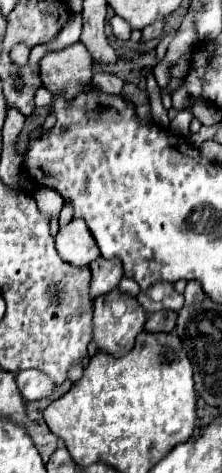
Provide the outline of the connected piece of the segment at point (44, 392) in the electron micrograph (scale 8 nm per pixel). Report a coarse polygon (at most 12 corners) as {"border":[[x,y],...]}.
{"border":[[20,371],[16,385],[24,401],[38,401],[54,391],[42,371]]}

